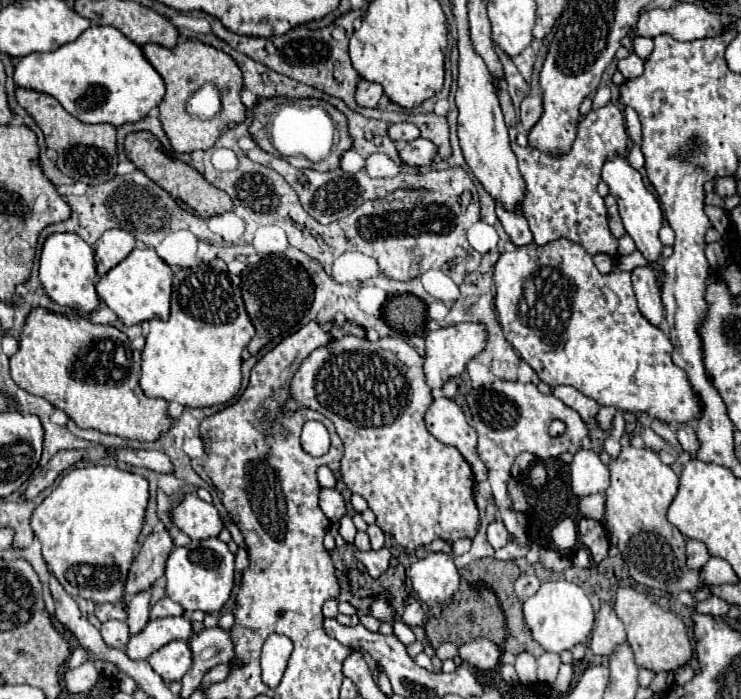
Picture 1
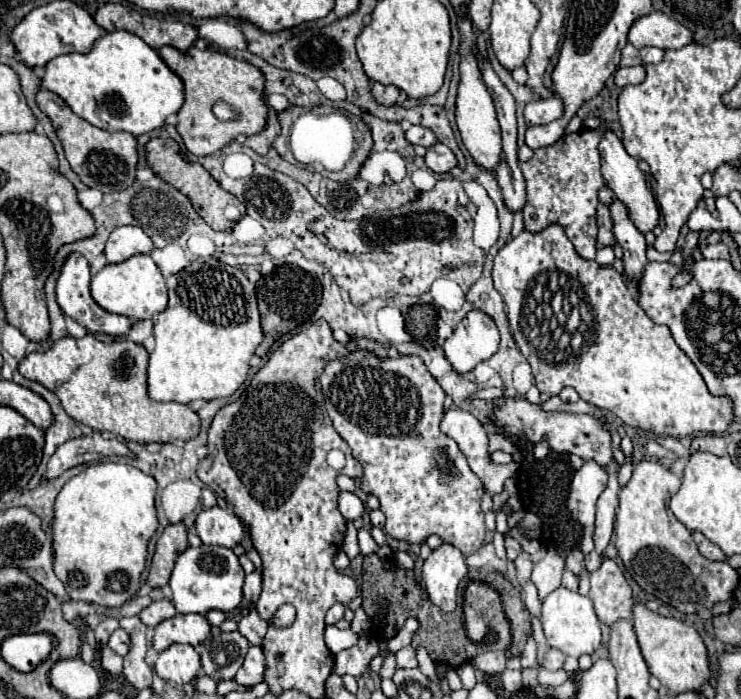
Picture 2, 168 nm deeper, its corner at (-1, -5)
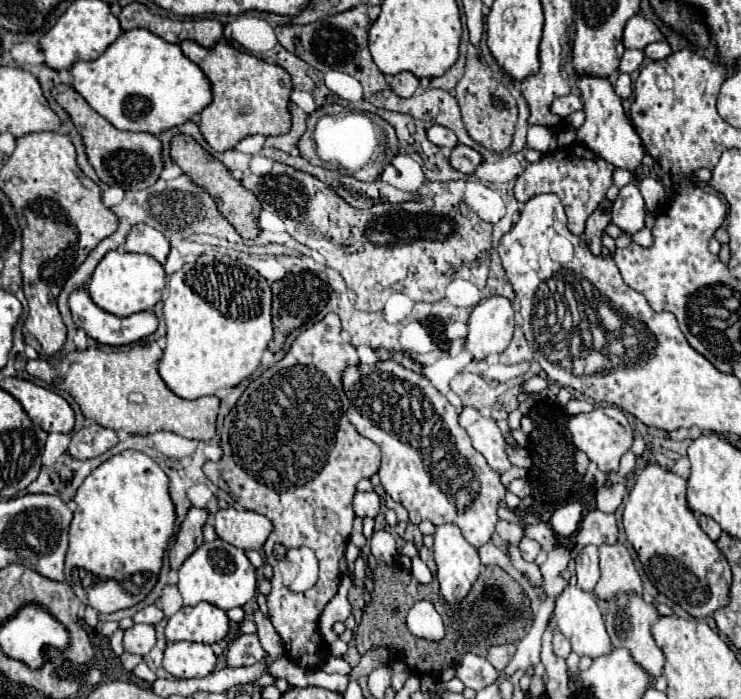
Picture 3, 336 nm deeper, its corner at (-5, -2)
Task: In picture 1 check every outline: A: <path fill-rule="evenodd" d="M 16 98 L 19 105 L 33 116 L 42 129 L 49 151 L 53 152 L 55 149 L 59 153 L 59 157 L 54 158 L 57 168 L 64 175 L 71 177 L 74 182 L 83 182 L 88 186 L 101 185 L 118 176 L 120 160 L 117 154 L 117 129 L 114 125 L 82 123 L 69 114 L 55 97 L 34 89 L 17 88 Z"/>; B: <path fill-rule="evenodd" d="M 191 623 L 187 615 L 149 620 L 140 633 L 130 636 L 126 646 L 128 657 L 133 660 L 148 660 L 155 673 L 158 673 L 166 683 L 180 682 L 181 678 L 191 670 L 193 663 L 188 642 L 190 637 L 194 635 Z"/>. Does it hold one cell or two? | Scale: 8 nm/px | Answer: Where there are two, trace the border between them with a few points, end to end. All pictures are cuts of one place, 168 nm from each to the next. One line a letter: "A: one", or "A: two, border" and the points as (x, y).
A: one
B: two, border (187, 641), (182, 639), (170, 640), (157, 648), (148, 659)

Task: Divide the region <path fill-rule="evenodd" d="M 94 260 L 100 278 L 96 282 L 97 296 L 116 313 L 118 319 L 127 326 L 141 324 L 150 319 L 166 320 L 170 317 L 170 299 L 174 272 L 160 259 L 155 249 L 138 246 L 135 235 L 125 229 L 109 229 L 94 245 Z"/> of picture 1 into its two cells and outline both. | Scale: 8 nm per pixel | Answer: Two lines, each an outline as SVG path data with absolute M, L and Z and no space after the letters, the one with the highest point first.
M109 229L94 245L94 260L99 276L119 264L138 247L135 235L125 229Z
M138 246L113 269L100 276L96 282L97 296L127 326L138 325L150 319L166 320L170 317L173 277L173 270L160 259L155 249Z

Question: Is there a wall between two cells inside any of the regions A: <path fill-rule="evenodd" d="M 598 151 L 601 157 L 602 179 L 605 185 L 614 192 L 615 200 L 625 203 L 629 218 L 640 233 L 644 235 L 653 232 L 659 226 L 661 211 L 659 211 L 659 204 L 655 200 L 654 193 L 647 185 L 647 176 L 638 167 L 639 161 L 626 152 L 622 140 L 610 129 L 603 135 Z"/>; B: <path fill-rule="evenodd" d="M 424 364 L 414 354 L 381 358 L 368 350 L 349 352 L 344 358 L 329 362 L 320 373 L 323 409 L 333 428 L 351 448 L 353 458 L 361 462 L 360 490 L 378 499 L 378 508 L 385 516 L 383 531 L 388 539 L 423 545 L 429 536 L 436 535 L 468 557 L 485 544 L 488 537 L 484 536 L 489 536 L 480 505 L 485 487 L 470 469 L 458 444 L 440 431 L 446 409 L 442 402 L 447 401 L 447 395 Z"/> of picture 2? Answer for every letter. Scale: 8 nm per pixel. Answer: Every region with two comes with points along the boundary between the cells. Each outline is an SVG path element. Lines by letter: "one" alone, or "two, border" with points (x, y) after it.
A: one
B: one

